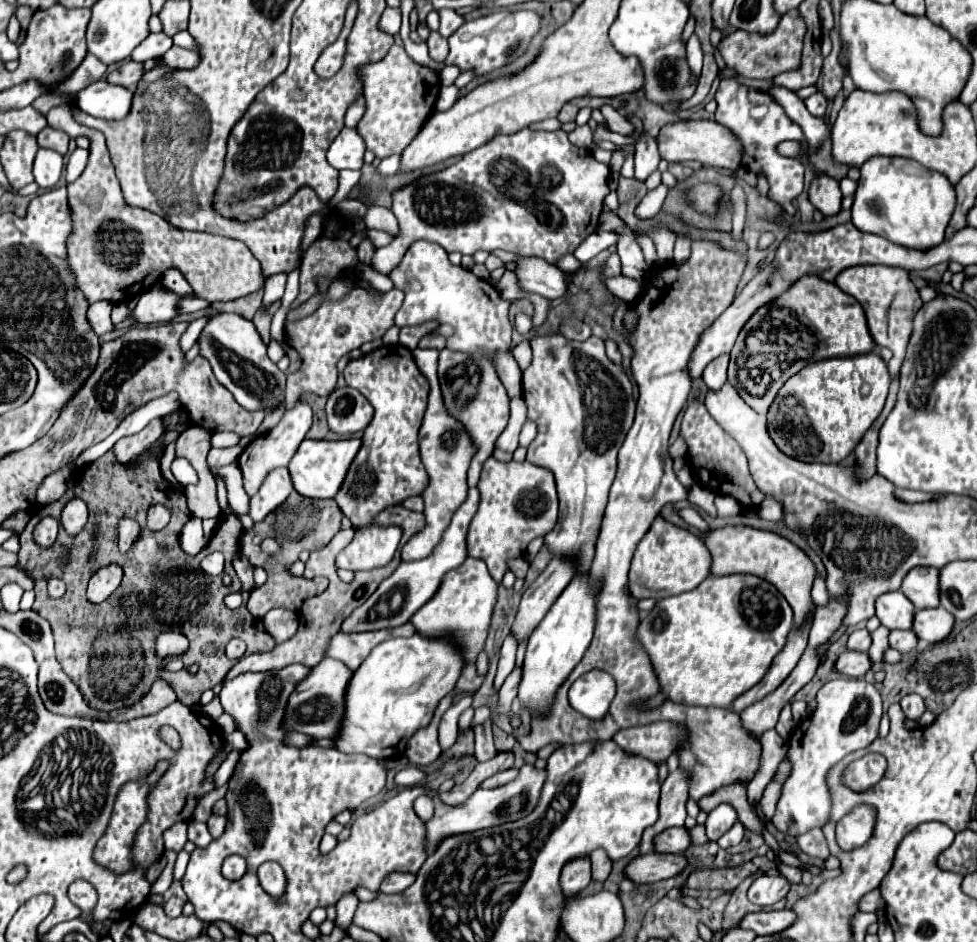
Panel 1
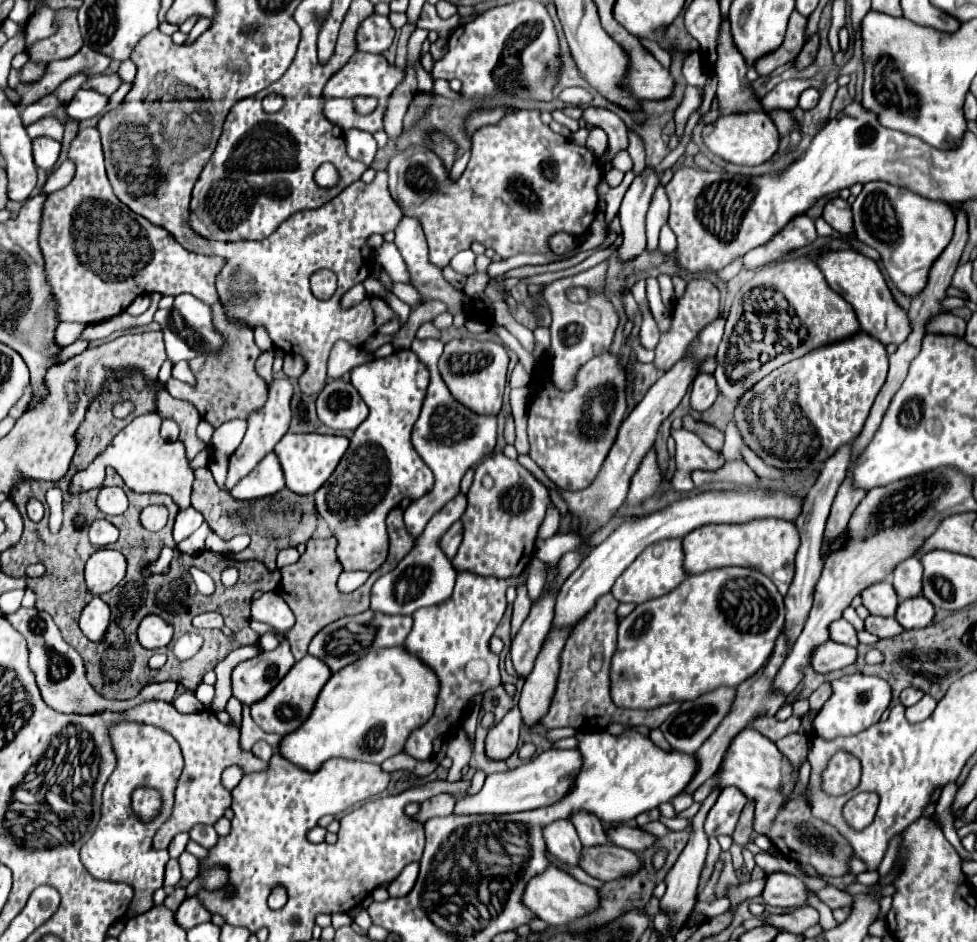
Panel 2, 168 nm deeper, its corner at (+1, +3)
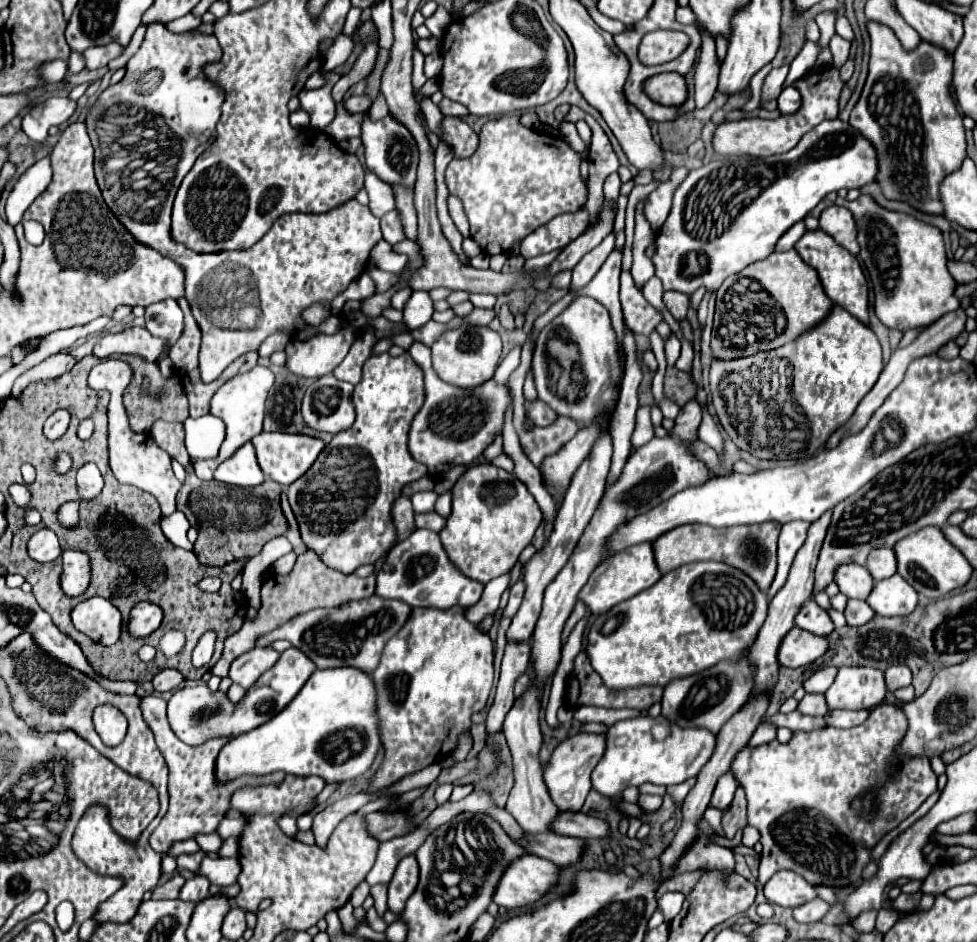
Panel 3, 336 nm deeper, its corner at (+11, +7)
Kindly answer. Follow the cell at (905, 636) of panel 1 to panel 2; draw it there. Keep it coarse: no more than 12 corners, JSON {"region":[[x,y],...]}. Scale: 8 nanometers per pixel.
{"region":[[872,614],[864,628],[878,638],[904,632],[896,618],[880,618]]}

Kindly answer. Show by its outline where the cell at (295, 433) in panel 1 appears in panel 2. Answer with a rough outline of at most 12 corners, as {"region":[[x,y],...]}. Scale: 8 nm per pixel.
{"region":[[274,378],[248,416],[224,488],[242,480],[288,432],[292,382]]}

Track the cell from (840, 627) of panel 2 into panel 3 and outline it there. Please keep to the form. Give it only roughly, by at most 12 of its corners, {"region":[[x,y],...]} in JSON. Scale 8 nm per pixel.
{"region":[[814,600],[802,604],[796,626],[818,636],[834,632],[834,622]]}

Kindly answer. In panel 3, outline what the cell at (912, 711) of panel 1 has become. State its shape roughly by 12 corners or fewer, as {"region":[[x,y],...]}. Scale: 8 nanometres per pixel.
{"region":[[890,666],[886,688],[896,692],[912,684],[910,668]]}

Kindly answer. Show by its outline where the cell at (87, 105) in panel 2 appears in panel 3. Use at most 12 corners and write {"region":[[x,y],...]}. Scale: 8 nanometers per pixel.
{"region":[[52,96],[30,108],[22,130],[42,146],[52,124],[66,122],[76,102]]}

